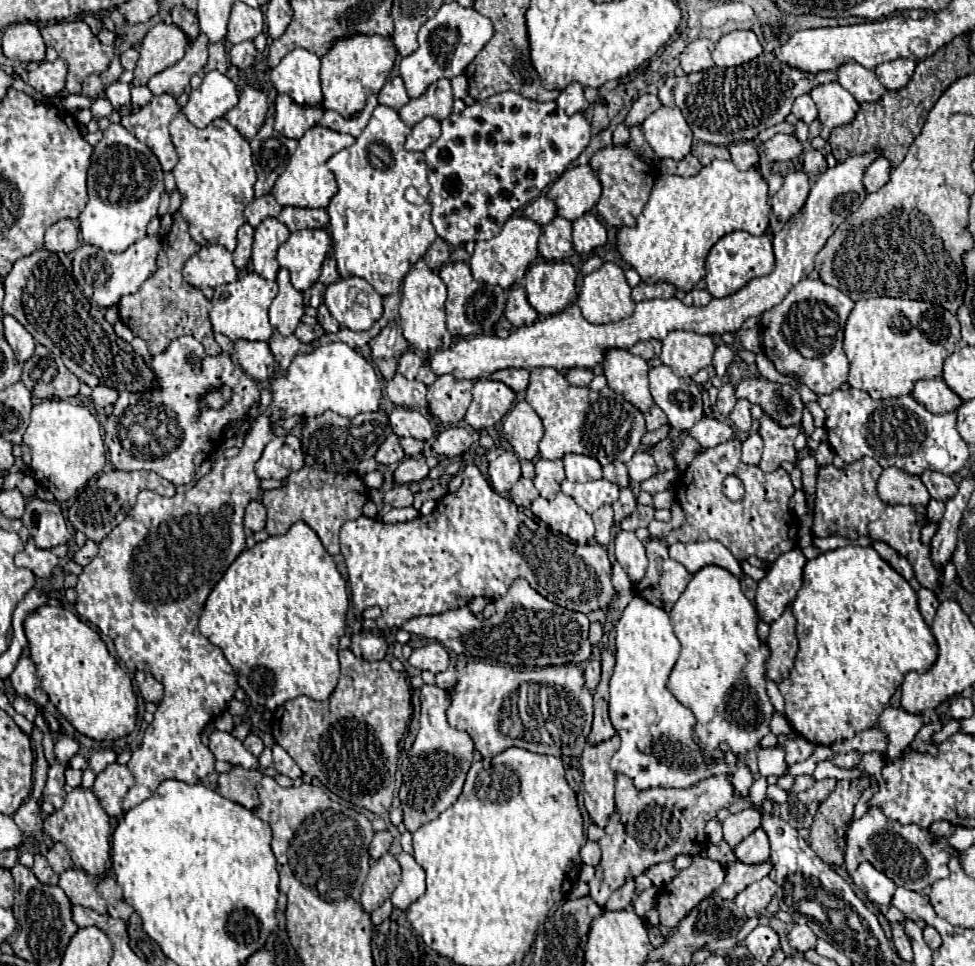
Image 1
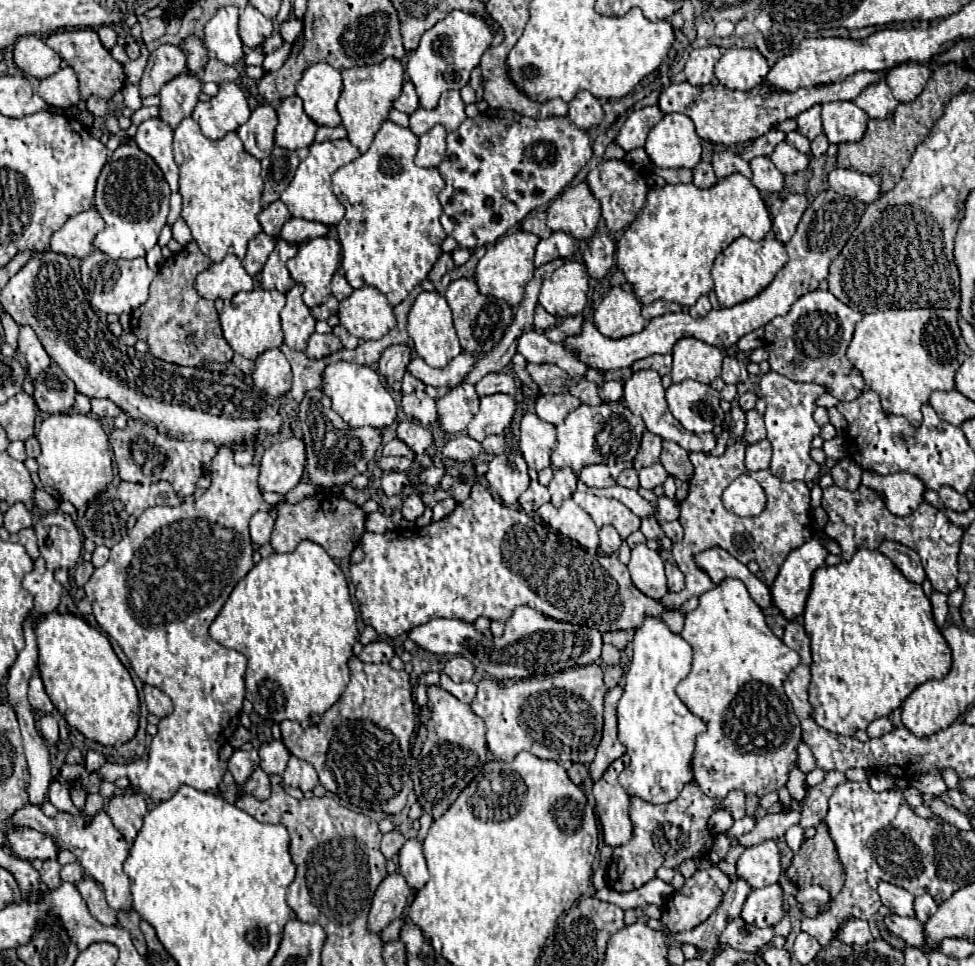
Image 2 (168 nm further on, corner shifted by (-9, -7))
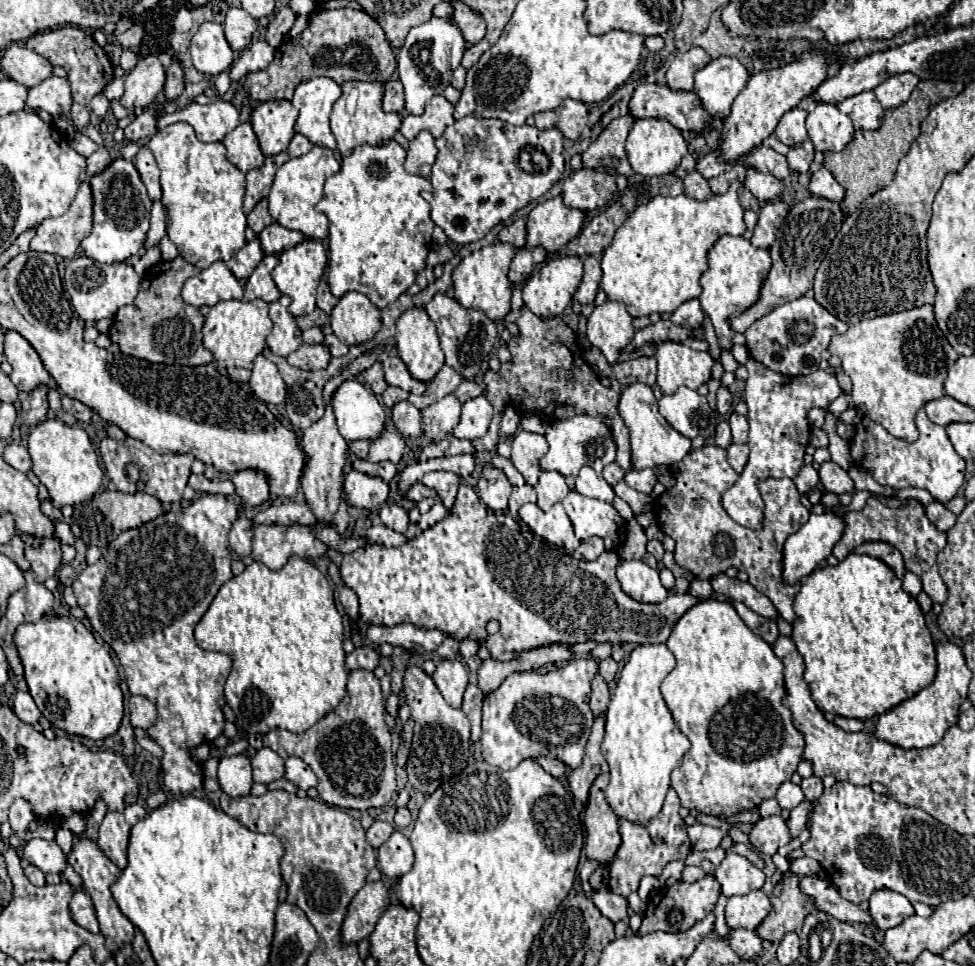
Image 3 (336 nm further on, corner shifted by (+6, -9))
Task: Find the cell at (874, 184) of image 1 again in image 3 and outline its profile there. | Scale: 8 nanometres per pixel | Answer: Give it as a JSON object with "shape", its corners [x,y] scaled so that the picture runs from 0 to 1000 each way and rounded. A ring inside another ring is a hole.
{"shape":[[[841,174],[833,180],[829,195],[833,201],[837,201],[841,205],[855,207],[855,209],[864,209],[868,203],[868,197],[862,193],[862,188],[847,174]]]}

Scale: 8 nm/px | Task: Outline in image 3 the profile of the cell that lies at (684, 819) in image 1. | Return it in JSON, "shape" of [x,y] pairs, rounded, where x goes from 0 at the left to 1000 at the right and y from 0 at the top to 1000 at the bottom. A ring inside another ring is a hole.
{"shape":[[[687,816],[685,824],[681,828],[679,841],[675,845],[671,845],[665,853],[654,853],[654,851],[646,851],[642,847],[636,847],[636,865],[638,865],[638,874],[634,878],[634,882],[630,884],[628,892],[624,894],[624,903],[626,903],[626,921],[638,928],[644,928],[648,923],[654,921],[654,915],[658,911],[658,907],[669,905],[669,907],[677,907],[681,896],[689,890],[702,890],[708,882],[708,872],[706,872],[706,863],[704,863],[704,853],[697,847],[697,828],[693,824],[693,820]]]}

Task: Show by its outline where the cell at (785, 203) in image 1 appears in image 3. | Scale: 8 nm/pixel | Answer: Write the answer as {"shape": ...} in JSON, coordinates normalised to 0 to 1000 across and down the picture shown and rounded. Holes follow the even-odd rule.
{"shape":[[[804,207],[788,209],[779,219],[779,226],[777,226],[775,236],[772,238],[769,251],[777,257],[790,257],[800,232],[804,230],[804,226],[808,222],[808,217],[810,217],[810,213]]]}

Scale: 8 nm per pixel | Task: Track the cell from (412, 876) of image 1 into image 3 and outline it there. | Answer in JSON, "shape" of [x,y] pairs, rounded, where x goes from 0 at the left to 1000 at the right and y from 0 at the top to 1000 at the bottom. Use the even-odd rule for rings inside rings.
{"shape":[[[404,859],[404,863],[388,878],[388,901],[400,911],[408,911],[423,901],[423,894],[425,882],[421,870],[412,861]]]}

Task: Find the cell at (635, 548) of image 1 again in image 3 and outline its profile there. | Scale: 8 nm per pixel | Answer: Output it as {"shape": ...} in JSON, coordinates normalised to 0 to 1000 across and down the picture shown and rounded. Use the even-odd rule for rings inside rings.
{"shape":[[[638,580],[632,588],[632,596],[638,611],[654,623],[679,623],[685,617],[685,611],[677,605],[675,590],[658,580]]]}

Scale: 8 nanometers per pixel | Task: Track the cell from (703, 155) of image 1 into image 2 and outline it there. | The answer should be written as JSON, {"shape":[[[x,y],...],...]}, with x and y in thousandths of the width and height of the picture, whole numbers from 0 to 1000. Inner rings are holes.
{"shape":[[[735,157],[735,159],[731,159],[731,166],[729,166],[729,170],[731,170],[731,174],[733,174],[733,180],[735,180],[735,184],[737,186],[742,186],[742,184],[746,184],[746,182],[750,182],[750,180],[762,180],[762,182],[766,182],[766,184],[770,184],[770,174],[768,174],[768,168],[764,168],[764,166],[760,166],[756,159],[752,159],[752,157]]]}

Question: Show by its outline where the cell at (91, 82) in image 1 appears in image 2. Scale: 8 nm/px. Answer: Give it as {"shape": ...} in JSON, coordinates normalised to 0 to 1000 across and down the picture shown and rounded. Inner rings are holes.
{"shape":[[[93,99],[89,106],[89,114],[97,120],[97,122],[108,122],[112,118],[112,112],[110,112],[110,106],[102,99]]]}

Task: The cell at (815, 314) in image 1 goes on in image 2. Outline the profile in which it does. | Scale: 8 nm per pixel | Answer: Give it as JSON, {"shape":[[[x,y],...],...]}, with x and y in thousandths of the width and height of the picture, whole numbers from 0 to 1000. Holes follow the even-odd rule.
{"shape":[[[836,300],[822,306],[805,327],[795,327],[785,337],[785,360],[789,364],[787,375],[791,383],[813,395],[846,398],[863,416],[877,414],[885,406],[887,395],[875,387],[875,377],[869,373],[867,362],[881,331],[883,325],[861,313],[850,300]]]}

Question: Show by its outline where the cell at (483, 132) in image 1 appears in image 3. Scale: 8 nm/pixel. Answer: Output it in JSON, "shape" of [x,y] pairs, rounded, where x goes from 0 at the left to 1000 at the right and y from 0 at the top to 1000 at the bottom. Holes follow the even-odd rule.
{"shape":[[[478,120],[468,124],[447,143],[449,161],[443,170],[443,199],[433,199],[433,205],[443,213],[443,230],[455,238],[466,253],[482,253],[496,246],[509,232],[521,230],[525,222],[542,209],[558,203],[578,178],[578,141],[572,133],[552,135],[550,130],[525,130],[515,124],[498,124]]]}

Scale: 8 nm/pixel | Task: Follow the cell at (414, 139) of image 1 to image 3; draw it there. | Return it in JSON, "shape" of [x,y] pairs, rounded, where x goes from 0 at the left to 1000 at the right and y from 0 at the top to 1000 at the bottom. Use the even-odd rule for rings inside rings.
{"shape":[[[431,137],[418,151],[418,161],[414,168],[416,178],[421,180],[429,180],[439,184],[441,182],[441,172],[447,166],[447,151],[445,151],[445,143],[441,137]]]}

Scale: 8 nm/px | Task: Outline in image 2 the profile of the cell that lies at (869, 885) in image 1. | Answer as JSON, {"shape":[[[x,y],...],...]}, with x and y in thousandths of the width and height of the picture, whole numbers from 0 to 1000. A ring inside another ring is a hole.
{"shape":[[[904,913],[902,915],[902,928],[904,928],[904,934],[916,944],[916,946],[922,946],[922,948],[932,948],[932,950],[938,950],[938,942],[936,942],[936,934],[938,934],[938,928],[922,917],[916,917],[912,913]]]}

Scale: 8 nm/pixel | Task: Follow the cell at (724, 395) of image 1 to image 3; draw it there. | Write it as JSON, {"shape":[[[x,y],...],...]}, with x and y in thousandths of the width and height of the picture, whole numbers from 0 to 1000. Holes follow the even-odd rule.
{"shape":[[[741,433],[741,437],[734,441],[734,462],[738,462],[738,464],[747,464],[749,460],[751,460],[749,441],[747,441],[747,435]]]}

